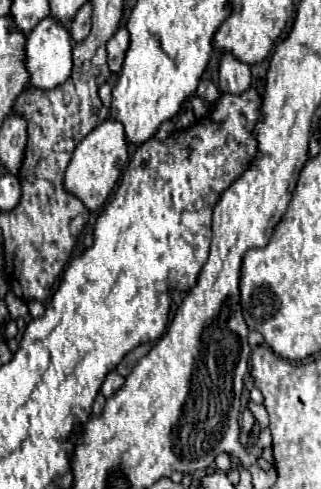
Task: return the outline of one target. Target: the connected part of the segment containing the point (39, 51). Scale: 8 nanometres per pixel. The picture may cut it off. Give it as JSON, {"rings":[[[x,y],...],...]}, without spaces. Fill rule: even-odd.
{"rings":[[[46,16],[26,38],[26,68],[30,72],[30,86],[50,90],[66,82],[72,70],[72,34],[68,26],[52,16]]]}

